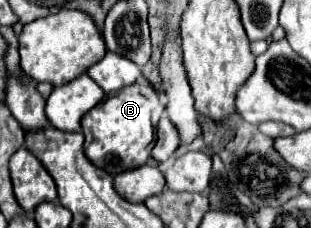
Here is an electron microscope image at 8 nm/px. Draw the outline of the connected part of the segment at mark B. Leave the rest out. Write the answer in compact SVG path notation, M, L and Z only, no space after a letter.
M134 83L134 85L128 85L128 87L112 93L112 95L106 95L104 101L100 101L100 105L90 109L82 119L82 131L86 137L86 141L84 141L86 157L96 167L108 171L110 175L118 175L122 171L142 167L144 163L150 161L150 143L154 141L154 121L160 111L164 111L164 105L162 105L158 93L150 85Z

